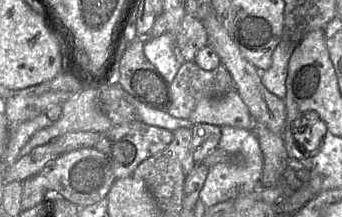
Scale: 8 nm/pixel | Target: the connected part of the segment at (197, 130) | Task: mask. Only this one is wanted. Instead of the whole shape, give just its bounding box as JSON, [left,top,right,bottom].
[182,123,221,176]

